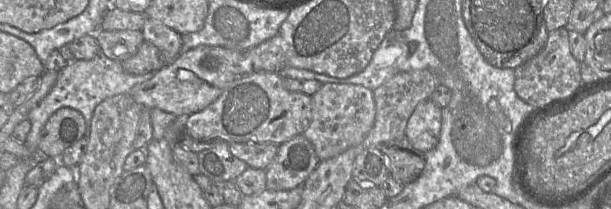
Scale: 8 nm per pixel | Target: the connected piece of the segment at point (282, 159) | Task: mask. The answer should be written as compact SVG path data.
M303 133L298 134L278 146L275 158L265 169L267 188L296 188L304 183L319 162L313 144Z

